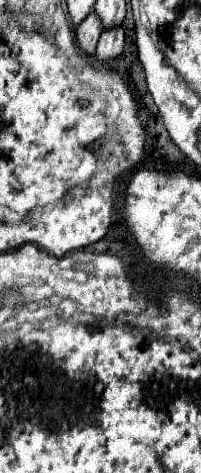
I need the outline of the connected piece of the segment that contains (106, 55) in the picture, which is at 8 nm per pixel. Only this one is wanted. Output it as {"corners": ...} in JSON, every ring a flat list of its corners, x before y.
{"corners":[[122,27,118,29,108,29,102,33,98,47,96,47,96,59,102,63,108,63,116,59,124,49,124,31]]}

